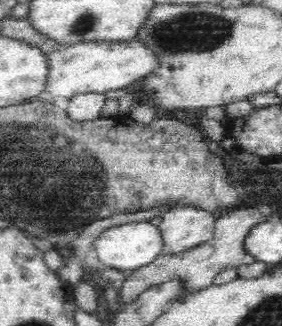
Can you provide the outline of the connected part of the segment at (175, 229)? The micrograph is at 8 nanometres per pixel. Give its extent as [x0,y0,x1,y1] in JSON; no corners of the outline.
[160,204,218,252]

